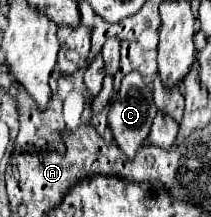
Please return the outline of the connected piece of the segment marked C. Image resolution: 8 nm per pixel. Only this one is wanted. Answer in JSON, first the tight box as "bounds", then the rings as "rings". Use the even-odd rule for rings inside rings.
{"bounds":[108,70,156,158],"rings":[[[134,70],[134,72],[126,74],[122,78],[120,90],[116,92],[116,98],[110,104],[108,122],[110,122],[110,128],[112,128],[116,144],[120,146],[120,150],[128,158],[132,158],[136,154],[136,150],[144,144],[144,140],[146,140],[146,136],[150,132],[154,116],[156,116],[156,104],[154,104],[154,98],[152,98],[152,88],[142,80],[140,72]]]}

